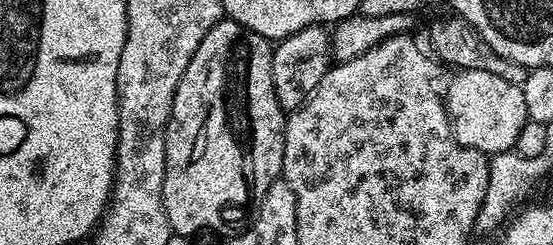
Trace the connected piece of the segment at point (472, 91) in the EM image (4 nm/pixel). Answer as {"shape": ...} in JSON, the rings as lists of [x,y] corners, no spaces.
{"shape":[[[461,69],[452,74],[447,93],[445,89],[445,104],[447,118],[451,120],[451,135],[457,144],[488,155],[512,150],[521,127],[529,119],[522,88],[489,71]]]}

